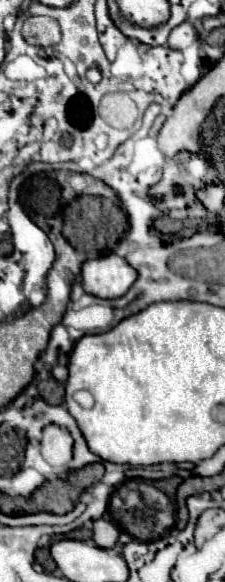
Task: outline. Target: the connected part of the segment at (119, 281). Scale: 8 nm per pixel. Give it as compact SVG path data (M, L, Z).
M107 252L83 264L81 280L85 292L97 298L121 298L137 280L137 270L125 258Z

